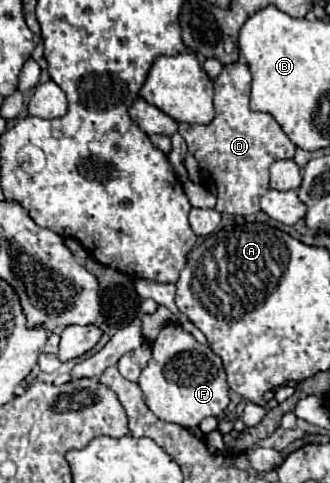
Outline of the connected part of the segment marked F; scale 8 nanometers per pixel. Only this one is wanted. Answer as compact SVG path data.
M178 323L166 325L152 343L152 359L142 371L138 385L156 417L186 429L196 427L206 417L222 415L230 403L222 359L208 345L200 345Z

